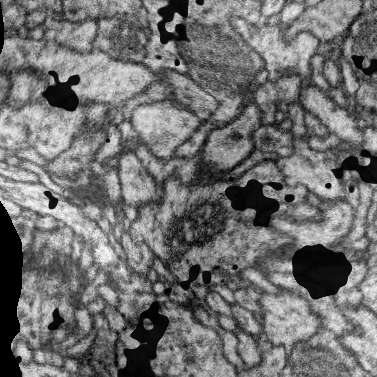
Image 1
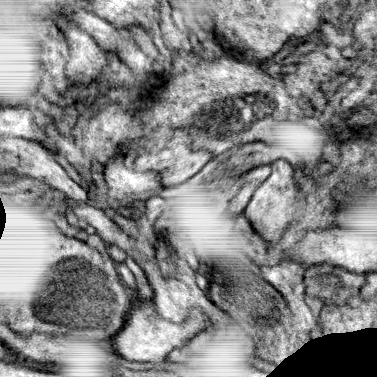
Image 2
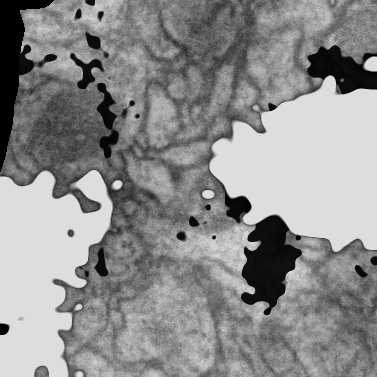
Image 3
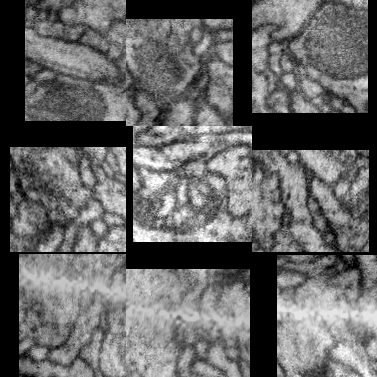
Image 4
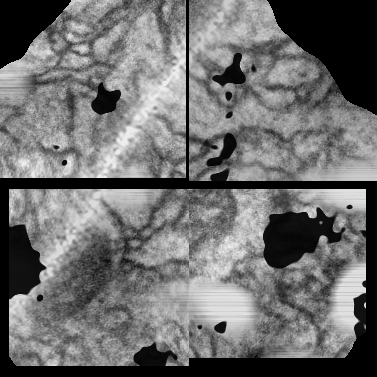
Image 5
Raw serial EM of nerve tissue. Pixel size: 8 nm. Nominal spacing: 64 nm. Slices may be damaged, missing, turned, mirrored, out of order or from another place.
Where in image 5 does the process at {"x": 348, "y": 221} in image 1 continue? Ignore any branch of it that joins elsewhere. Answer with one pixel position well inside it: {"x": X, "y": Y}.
{"x": 312, "y": 149}

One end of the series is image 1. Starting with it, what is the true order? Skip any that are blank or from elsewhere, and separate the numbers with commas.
1, 2, 4, 3, 5

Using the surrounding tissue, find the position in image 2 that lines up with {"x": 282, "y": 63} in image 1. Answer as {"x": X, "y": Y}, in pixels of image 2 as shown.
{"x": 186, "y": 295}

